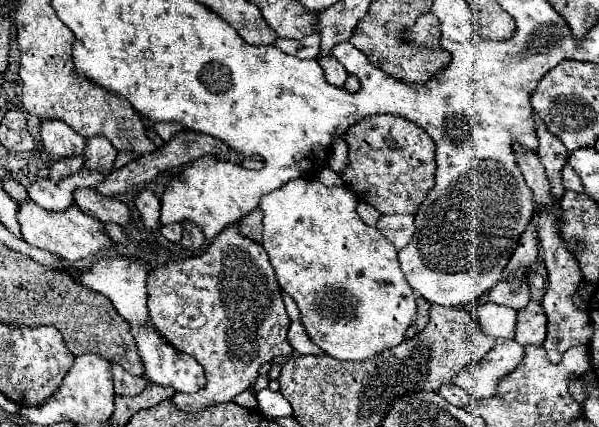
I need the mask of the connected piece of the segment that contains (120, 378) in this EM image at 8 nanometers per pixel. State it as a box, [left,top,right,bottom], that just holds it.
[113,366,147,396]

